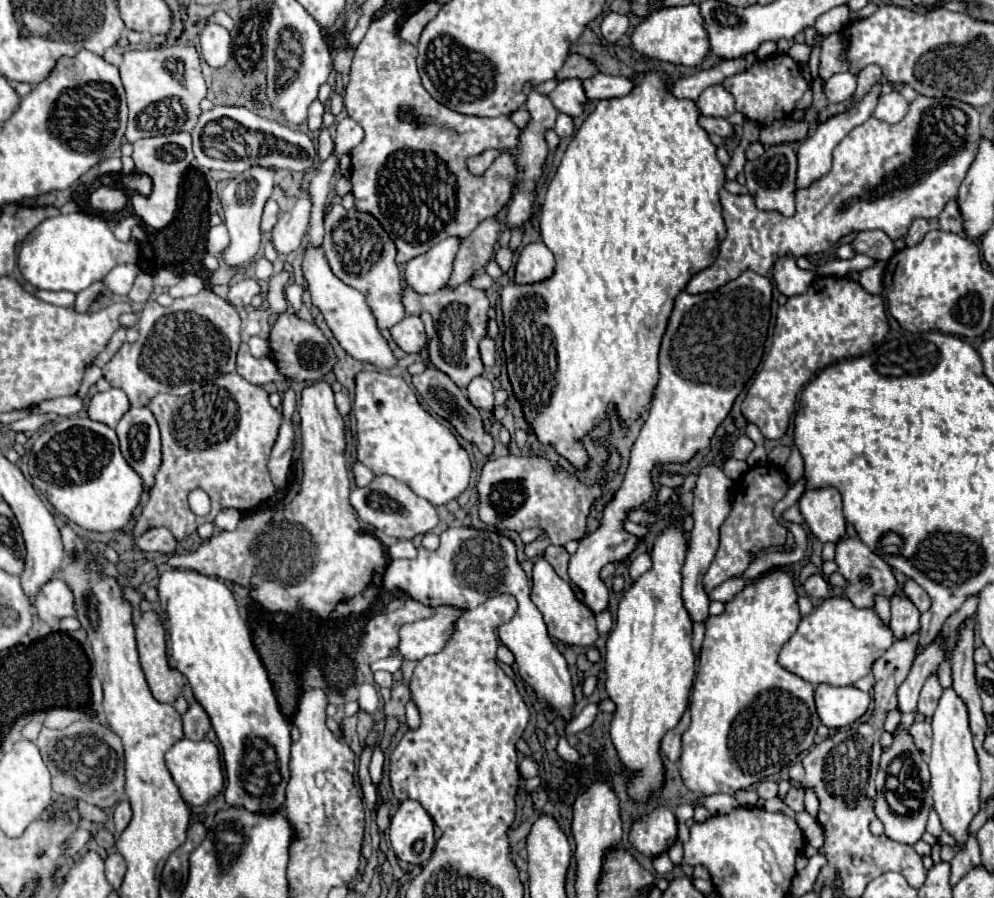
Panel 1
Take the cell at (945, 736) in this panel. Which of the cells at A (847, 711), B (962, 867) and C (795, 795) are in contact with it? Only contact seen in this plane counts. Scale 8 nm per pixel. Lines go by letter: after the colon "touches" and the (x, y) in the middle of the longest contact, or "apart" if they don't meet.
A: apart
B: touches (965, 841)
C: apart

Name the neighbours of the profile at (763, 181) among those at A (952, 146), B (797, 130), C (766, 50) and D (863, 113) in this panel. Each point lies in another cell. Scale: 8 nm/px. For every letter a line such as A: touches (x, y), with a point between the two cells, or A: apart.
A: touches (774, 210)
B: touches (780, 143)
C: apart
D: touches (797, 167)

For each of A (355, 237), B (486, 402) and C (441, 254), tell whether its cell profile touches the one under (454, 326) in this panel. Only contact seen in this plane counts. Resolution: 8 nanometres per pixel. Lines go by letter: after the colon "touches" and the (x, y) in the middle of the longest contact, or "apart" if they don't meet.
A: touches (401, 299)
B: touches (472, 379)
C: touches (421, 293)

